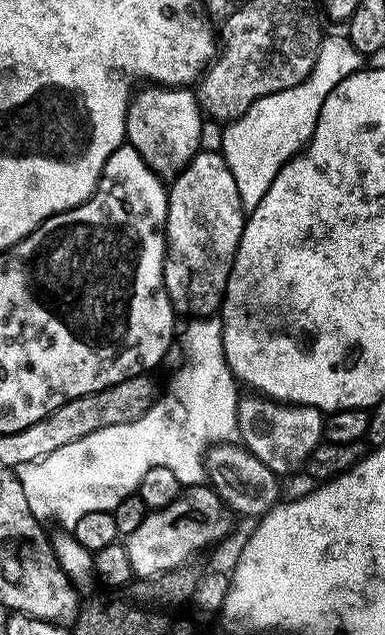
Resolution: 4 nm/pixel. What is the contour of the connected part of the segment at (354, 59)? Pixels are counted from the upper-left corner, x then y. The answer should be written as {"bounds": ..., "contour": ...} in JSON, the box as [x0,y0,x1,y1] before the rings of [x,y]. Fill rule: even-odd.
{"bounds":[218,34,365,212],"contour":[[[325,34],[316,52],[316,64],[301,83],[254,100],[244,113],[225,126],[228,128],[221,133],[218,147],[226,165],[230,165],[230,173],[234,173],[234,185],[238,185],[238,197],[245,212],[255,209],[284,164],[304,150],[304,144],[316,128],[318,113],[334,85],[350,73],[364,70],[365,66],[365,56],[350,45],[347,34]]]}

